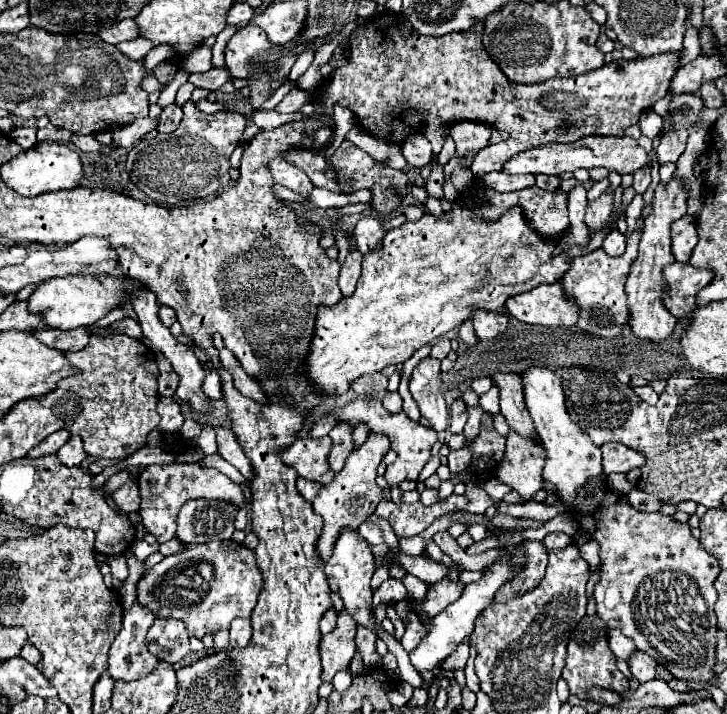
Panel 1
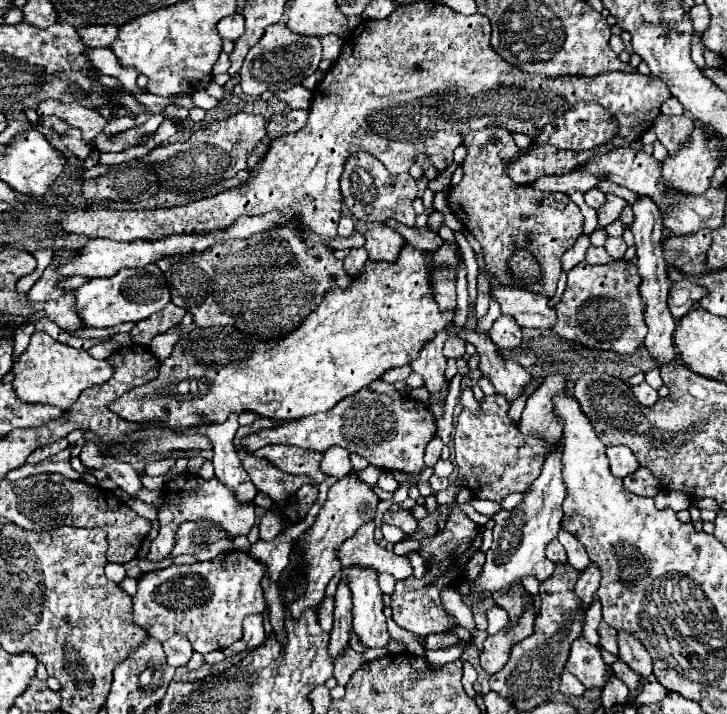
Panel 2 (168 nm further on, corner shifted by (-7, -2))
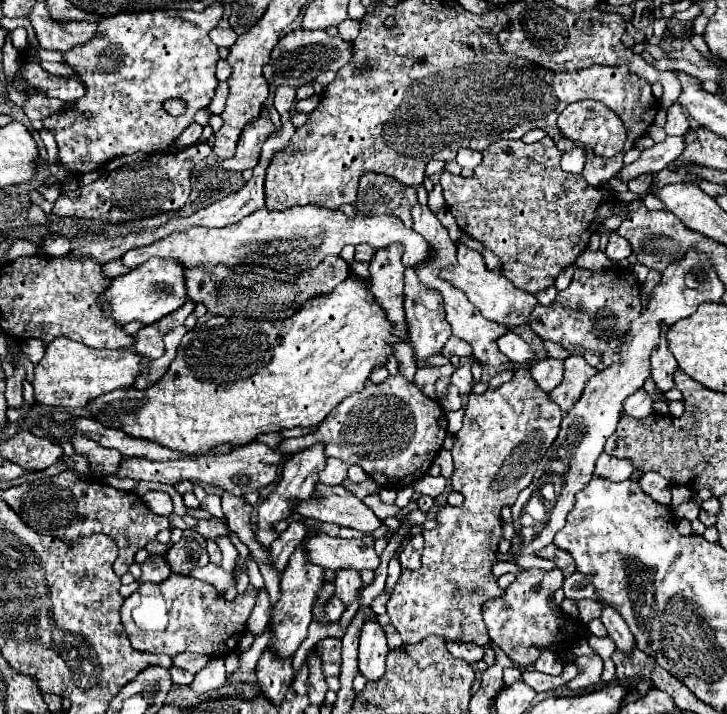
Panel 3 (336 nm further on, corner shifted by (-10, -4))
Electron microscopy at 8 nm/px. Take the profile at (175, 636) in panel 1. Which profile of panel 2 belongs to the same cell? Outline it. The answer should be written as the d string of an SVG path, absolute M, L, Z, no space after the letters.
M173 635L171 639L167 639L163 643L163 651L167 655L169 665L181 667L181 665L187 665L187 661L191 659L193 647L191 647L191 641L187 641L185 635Z

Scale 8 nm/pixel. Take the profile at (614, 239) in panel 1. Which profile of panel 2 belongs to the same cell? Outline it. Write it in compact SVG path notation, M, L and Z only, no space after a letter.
M609 237L605 243L605 249L613 259L623 259L623 255L627 251L627 243L621 237Z

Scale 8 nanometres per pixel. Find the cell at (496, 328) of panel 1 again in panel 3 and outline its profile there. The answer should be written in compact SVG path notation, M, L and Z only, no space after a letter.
M506 333L498 339L498 347L500 351L512 361L512 363L518 363L518 365L526 365L526 363L532 363L536 359L534 351L530 349L530 345L520 339L516 333Z

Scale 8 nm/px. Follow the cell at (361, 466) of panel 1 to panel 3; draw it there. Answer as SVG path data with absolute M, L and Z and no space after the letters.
M298 545L298 549L290 555L290 561L284 569L284 573L280 575L282 581L280 581L280 599L278 603L274 605L272 613L270 613L270 621L268 621L268 627L266 627L266 633L256 637L252 647L244 653L240 653L240 667L230 673L226 677L226 685L238 685L238 683L250 683L254 685L256 683L256 665L258 665L258 659L260 655L270 649L278 659L288 659L296 653L296 649L300 647L300 643L306 639L306 633L308 633L308 625L312 621L312 607L314 607L314 599L318 597L318 589L322 587L322 579L324 579L324 571L318 569L318 565L310 565L306 561L306 555L302 551L302 547Z

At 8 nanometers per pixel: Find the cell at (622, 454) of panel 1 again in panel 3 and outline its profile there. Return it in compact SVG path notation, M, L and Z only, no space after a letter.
M602 453L596 461L596 469L594 469L594 475L596 477L602 477L602 479L608 479L612 483L620 483L624 479L628 479L632 473L632 463L626 461L626 459L616 459L616 457L610 457L606 453Z

